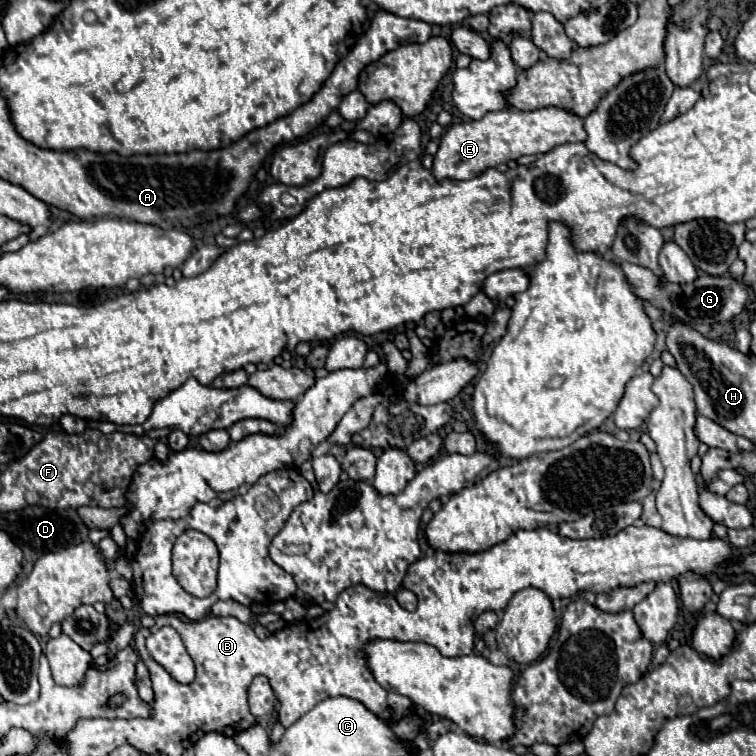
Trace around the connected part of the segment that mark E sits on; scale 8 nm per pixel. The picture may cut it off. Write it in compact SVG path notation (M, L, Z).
M545 107L537 111L491 111L479 121L449 125L439 141L431 173L435 179L471 179L491 167L519 159L521 155L541 155L561 143L585 139L587 131L583 129L583 119L565 109Z

